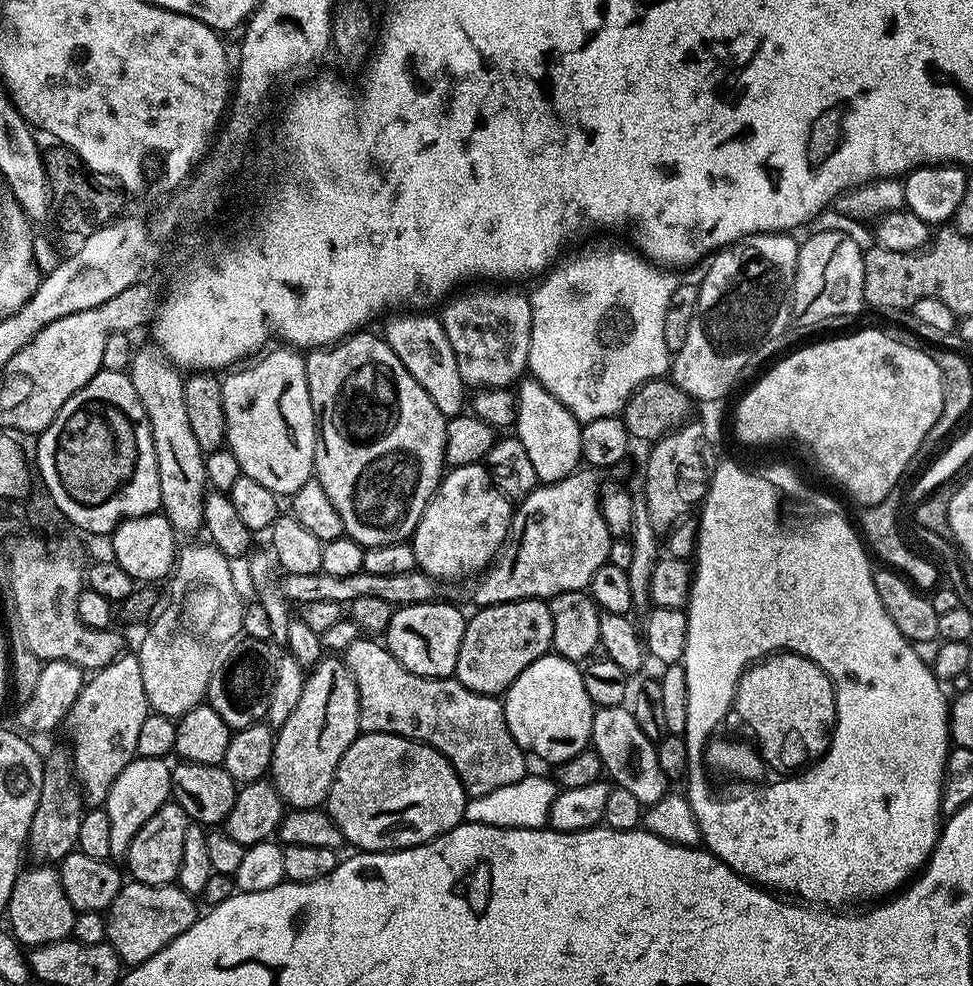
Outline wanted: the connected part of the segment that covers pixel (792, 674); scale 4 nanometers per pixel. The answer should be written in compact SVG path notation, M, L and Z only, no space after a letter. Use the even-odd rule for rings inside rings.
M774 652L771 656L765 656L762 660L757 660L751 664L742 674L742 678L736 684L736 703L734 705L735 715L740 715L740 720L756 735L756 740L760 743L758 747L759 755L769 769L781 768L781 773L788 774L793 770L803 770L816 763L825 752L828 751L828 743L832 741L832 727L836 724L836 695L832 689L830 678L820 669L810 658L800 656L796 652Z

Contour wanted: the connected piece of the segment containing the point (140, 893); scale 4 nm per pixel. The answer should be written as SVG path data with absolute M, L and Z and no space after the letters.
M125 883L106 913L107 943L111 944L125 965L135 966L146 962L154 958L154 954L161 952L167 944L174 942L174 938L178 938L182 930L186 930L196 921L196 903L193 897L183 892L175 883L158 886Z

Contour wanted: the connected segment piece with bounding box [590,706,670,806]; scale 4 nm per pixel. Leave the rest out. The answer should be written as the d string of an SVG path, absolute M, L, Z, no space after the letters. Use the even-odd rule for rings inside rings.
M627 707L596 708L590 744L604 763L604 772L610 777L611 783L622 790L630 790L640 804L647 806L658 802L658 798L670 791L670 781L666 774L662 774L662 766L658 766L656 744L642 734L642 726L638 726Z

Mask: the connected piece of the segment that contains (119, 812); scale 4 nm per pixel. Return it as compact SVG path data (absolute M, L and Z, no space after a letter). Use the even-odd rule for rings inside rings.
M139 757L132 760L114 778L114 786L110 786L106 807L110 814L110 857L124 858L128 855L130 842L134 842L134 834L150 822L154 814L164 804L169 803L172 796L172 768L167 759L158 757Z

